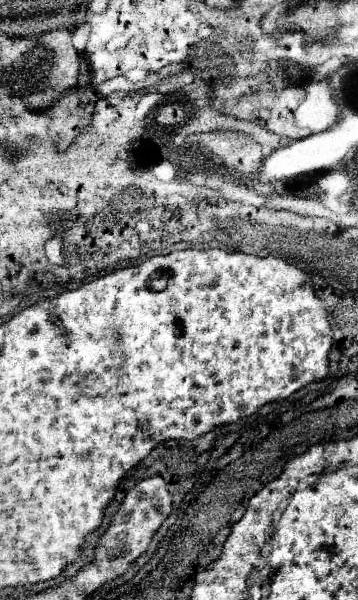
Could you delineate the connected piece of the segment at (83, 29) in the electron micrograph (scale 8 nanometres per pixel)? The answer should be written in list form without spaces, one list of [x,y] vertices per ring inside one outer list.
[[[88,23],[80,25],[78,29],[74,29],[74,39],[72,39],[72,43],[74,43],[74,49],[76,49],[78,53],[84,53],[88,35],[90,35],[90,25],[88,25]]]

